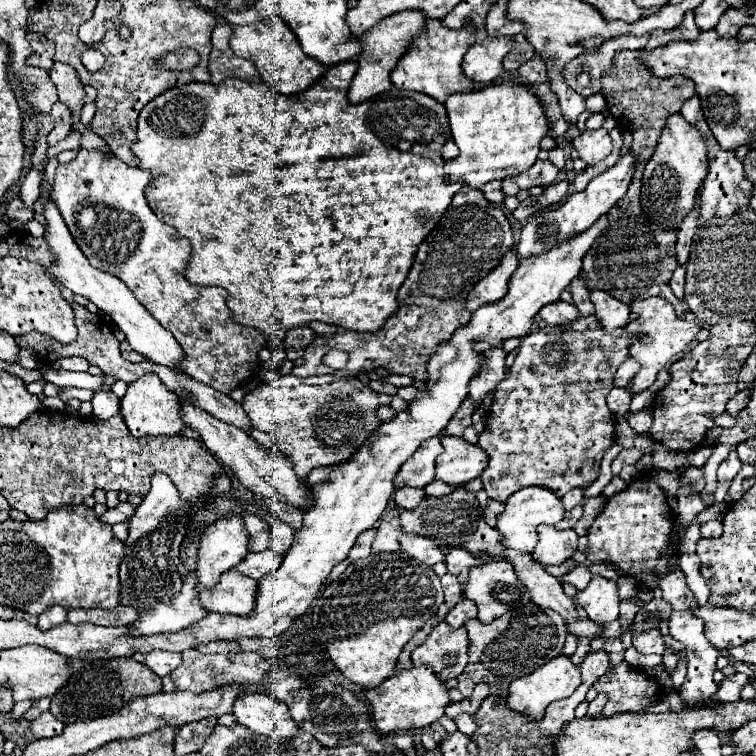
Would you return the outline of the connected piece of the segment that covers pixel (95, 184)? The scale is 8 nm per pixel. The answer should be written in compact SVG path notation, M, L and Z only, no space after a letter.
M80 148L76 158L66 164L58 164L56 180L52 186L52 198L60 208L64 222L80 246L84 256L102 272L108 272L120 278L128 290L136 296L136 300L166 328L174 334L178 344L184 350L184 358L180 360L178 368L192 376L194 380L212 386L218 392L228 394L232 388L240 386L248 378L258 372L258 352L266 346L266 336L248 326L234 324L230 320L230 310L226 306L226 290L218 286L192 286L186 276L184 268L190 256L190 242L188 238L180 238L178 232L164 224L148 206L144 198L144 188L150 182L150 170L132 168L124 164L114 154L104 156L102 150L86 150Z

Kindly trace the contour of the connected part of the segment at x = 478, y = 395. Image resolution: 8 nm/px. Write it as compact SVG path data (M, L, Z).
M476 342L474 350L478 354L484 356L482 362L482 370L478 372L478 376L472 378L470 382L470 398L474 400L476 408L480 408L482 400L496 388L496 384L506 376L504 374L504 360L506 360L506 352L502 348L502 344L498 346L490 346L484 342Z

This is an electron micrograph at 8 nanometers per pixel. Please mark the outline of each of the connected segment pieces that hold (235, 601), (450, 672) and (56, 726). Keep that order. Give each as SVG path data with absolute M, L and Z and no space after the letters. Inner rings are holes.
M222 572L214 588L200 588L200 604L206 610L224 614L248 614L256 602L256 580L240 572Z
M440 622L428 636L428 640L412 652L414 666L430 664L436 676L446 682L458 678L468 664L468 632L466 628L452 628Z
M42 712L38 718L34 718L30 722L30 730L36 738L52 738L62 734L64 724L60 720L56 720L50 712Z

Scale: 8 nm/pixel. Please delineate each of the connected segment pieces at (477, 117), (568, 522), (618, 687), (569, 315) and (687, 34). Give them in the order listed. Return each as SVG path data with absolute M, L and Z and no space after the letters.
M500 80L472 92L458 92L458 94L448 96L444 106L448 112L452 138L456 146L460 148L458 158L446 160L444 164L450 182L466 182L472 188L482 188L490 180L504 180L508 176L516 176L528 170L536 162L538 152L540 152L540 140L548 134L548 118L536 94L528 90L522 82Z
M578 504L578 506L572 508L570 512L566 512L564 518L556 524L556 528L560 528L560 530L564 530L564 528L574 528L574 524L578 522L580 516L582 516L582 504Z
M594 638L590 640L590 650L610 652L610 664L613 667L612 671L603 675L602 679L599 679L593 686L597 691L608 691L608 702L604 706L604 716L614 716L614 714L628 712L628 710L640 712L640 710L646 710L648 706L660 702L662 696L664 696L662 686L654 678L648 678L640 670L634 670L630 664L626 664L624 646L620 646L620 644L622 644L622 640L612 640L612 638Z
M554 302L554 304L548 304L540 310L540 316L546 324L552 324L552 326L562 326L562 324L570 324L572 320L578 320L580 318L580 312L574 304L568 304L568 302Z
M686 12L686 14L684 14L684 20L682 20L682 24L680 24L678 28L672 28L672 30L656 30L656 32L652 32L652 36L664 36L664 34L670 34L672 38L694 40L694 38L700 34L700 30L698 30L696 24L694 24L694 12Z

